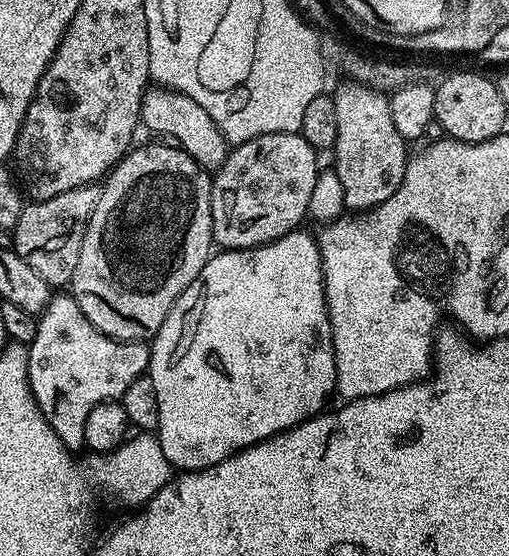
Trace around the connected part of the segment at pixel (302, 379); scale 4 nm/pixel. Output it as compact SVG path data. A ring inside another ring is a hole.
M291 231L284 234L274 241L270 241L264 245L258 245L250 249L227 249L225 251L218 251L211 256L208 263L204 263L204 271L200 271L200 275L196 275L196 279L192 279L192 283L180 295L180 299L176 299L176 303L168 311L168 315L164 319L164 323L160 327L160 331L152 339L150 345L150 367L148 376L152 379L152 384L156 387L156 403L160 403L160 419L158 420L158 428L156 436L160 447L164 451L164 459L168 459L168 463L178 471L193 471L195 469L207 469L216 463L220 463L224 459L228 459L234 453L238 453L242 449L247 449L250 445L260 443L264 439L268 439L277 433L285 433L287 429L294 425L299 425L302 421L307 421L323 412L326 400L329 399L330 393L335 392L336 386L334 380L336 379L336 367L334 366L334 344L332 343L332 331L330 330L330 316L326 310L326 288L322 282L322 257L319 255L318 242L313 236L310 237L306 233L298 233L300 231Z

